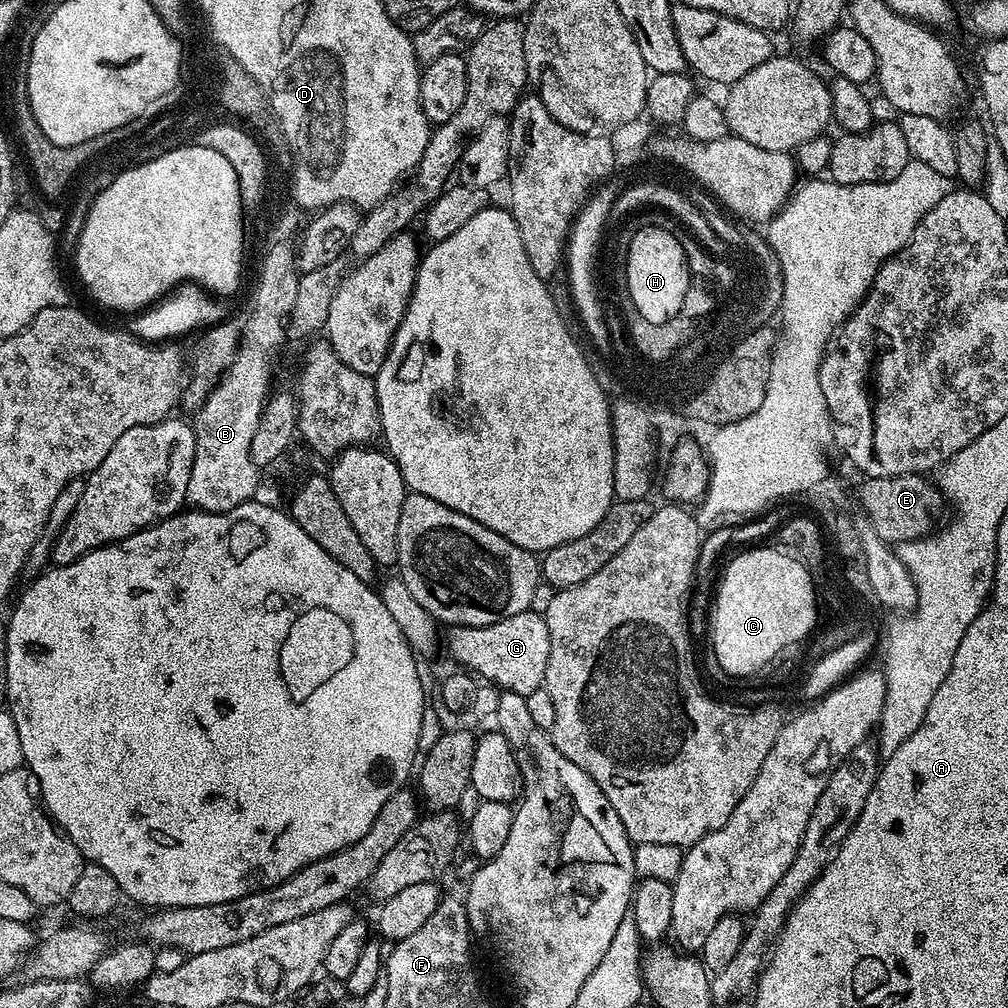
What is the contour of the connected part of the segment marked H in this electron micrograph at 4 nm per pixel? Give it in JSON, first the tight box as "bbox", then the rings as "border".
{"bbox":[630,226,687,322],"border":[[[650,226],[630,244],[630,298],[636,299],[638,314],[648,316],[648,320],[659,322],[669,316],[679,306],[684,293],[684,268],[687,258],[681,253],[679,242],[668,230],[655,232]]]}

